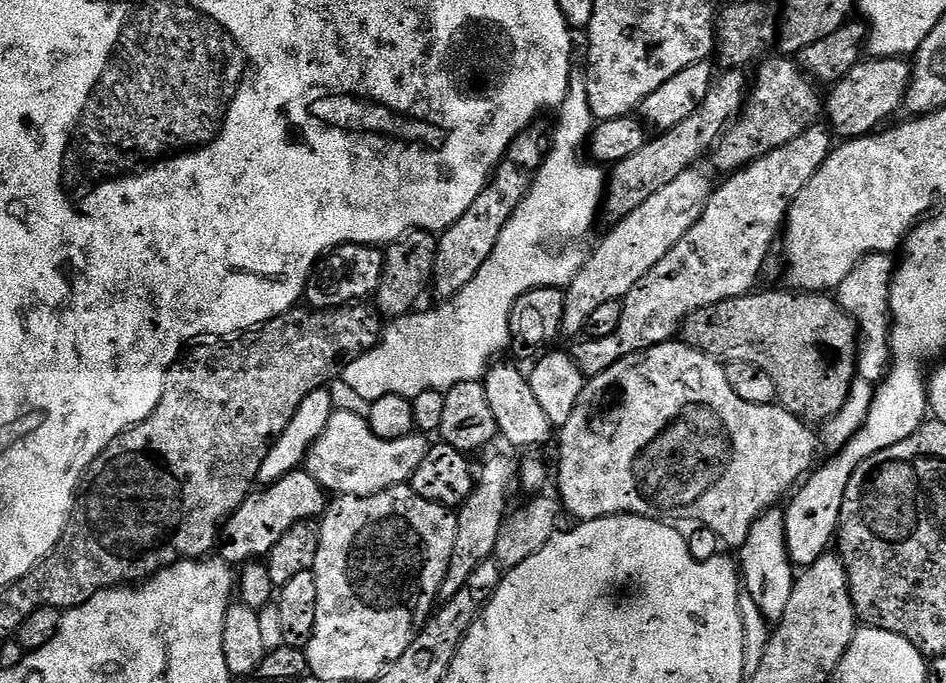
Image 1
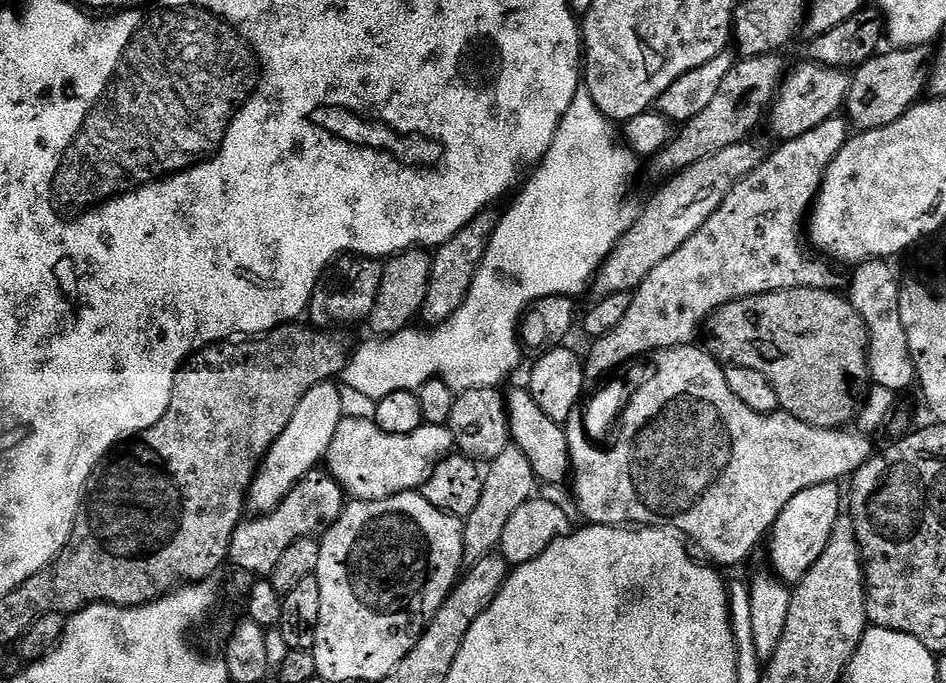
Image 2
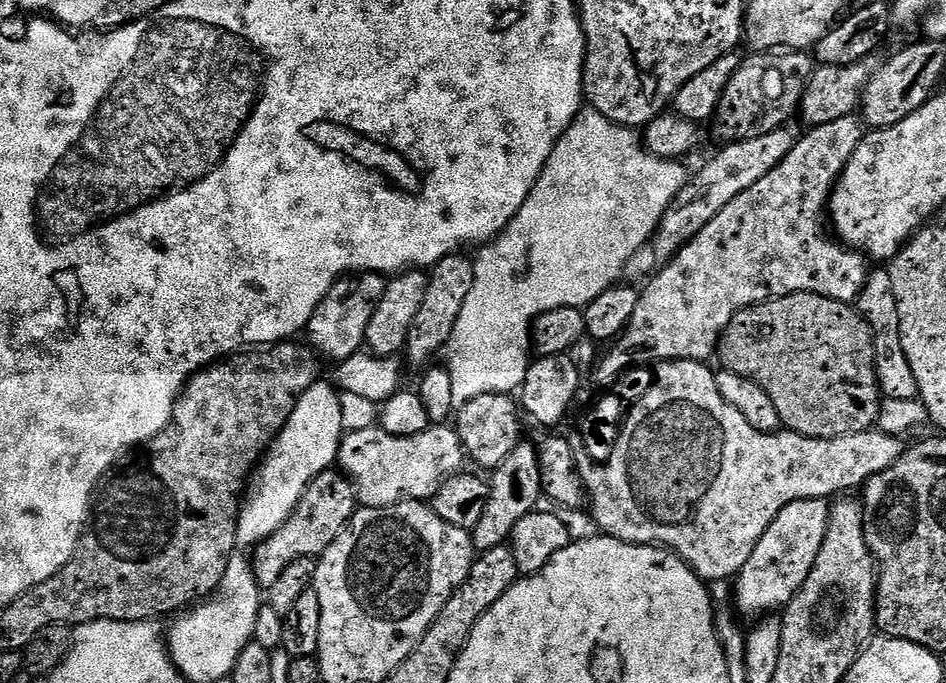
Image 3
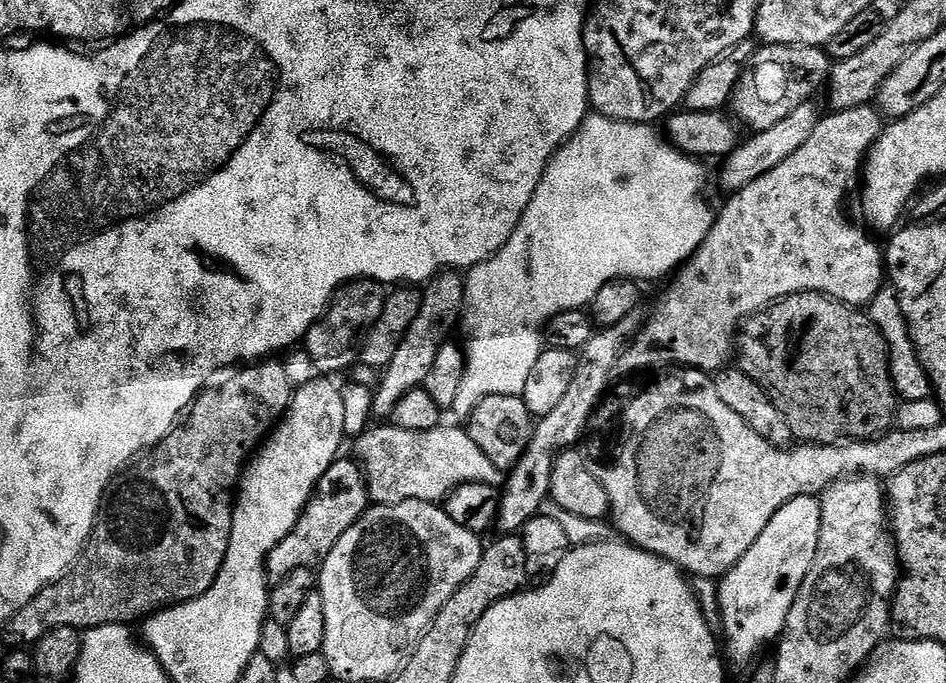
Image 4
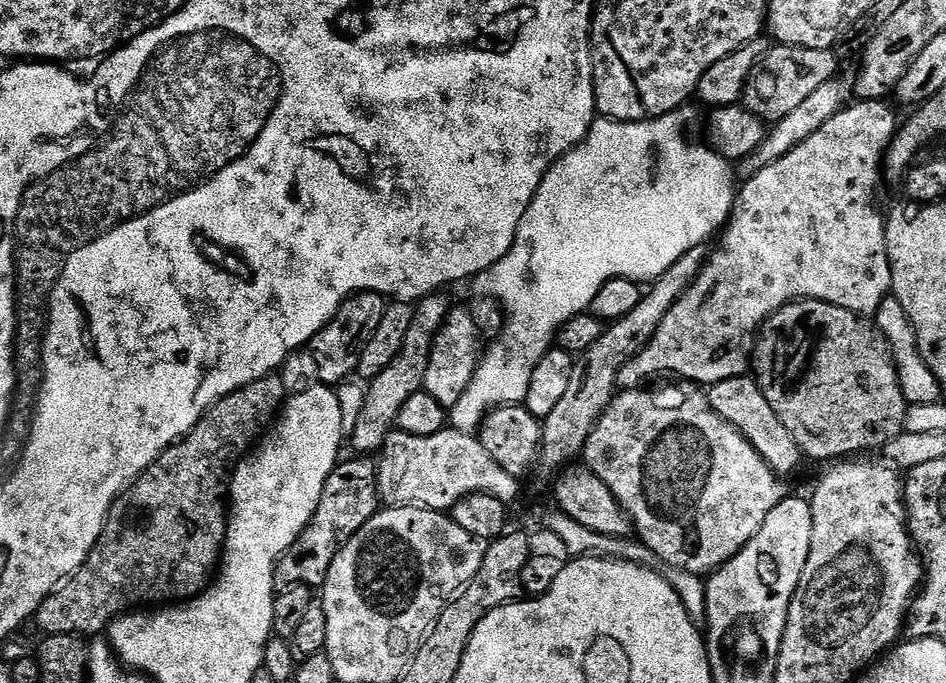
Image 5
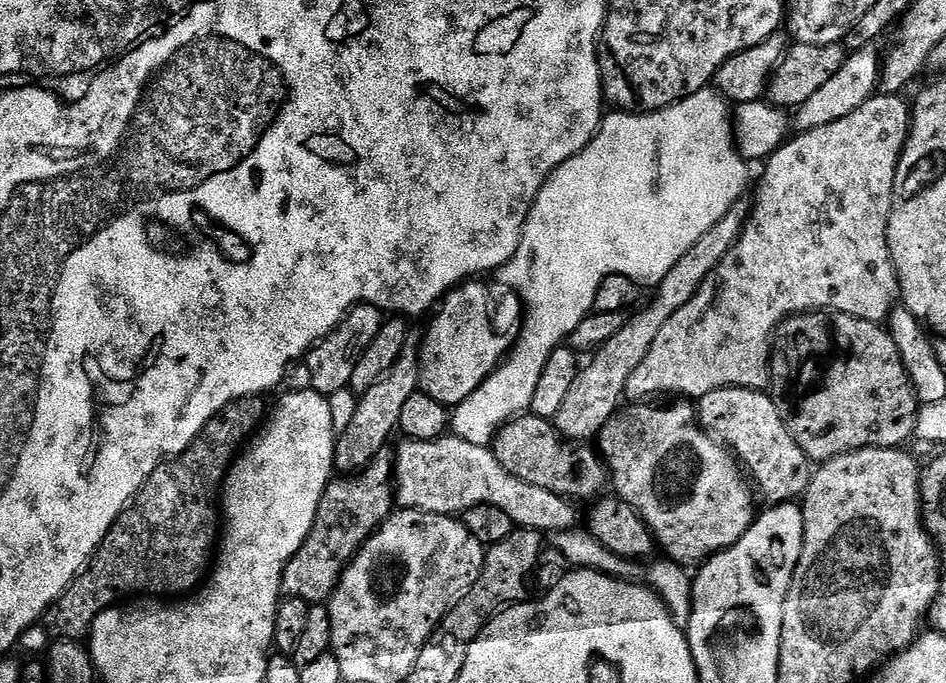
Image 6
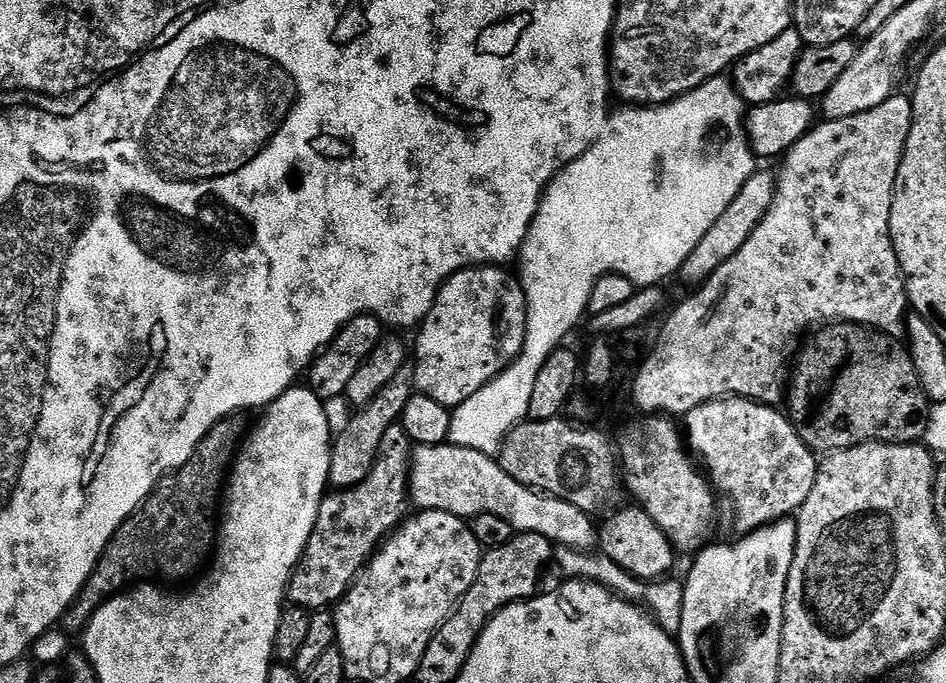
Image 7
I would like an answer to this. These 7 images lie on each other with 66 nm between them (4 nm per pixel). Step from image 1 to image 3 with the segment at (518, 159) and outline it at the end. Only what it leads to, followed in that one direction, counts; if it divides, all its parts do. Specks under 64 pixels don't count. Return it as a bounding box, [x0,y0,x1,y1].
[406,254,474,365]

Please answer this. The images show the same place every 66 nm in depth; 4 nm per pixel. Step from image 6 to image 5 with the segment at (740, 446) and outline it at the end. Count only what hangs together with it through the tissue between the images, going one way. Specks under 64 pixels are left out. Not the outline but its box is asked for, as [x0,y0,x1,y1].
[707,375,802,478]

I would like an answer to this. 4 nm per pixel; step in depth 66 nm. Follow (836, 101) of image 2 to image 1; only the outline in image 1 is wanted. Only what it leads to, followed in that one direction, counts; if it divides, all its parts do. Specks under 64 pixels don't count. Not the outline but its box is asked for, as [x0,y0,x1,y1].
[714,59,822,174]

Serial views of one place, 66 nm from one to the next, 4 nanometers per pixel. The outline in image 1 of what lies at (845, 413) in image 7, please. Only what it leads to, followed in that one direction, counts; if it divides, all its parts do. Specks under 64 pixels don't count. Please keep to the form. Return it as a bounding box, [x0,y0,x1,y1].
[682,291,858,426]

